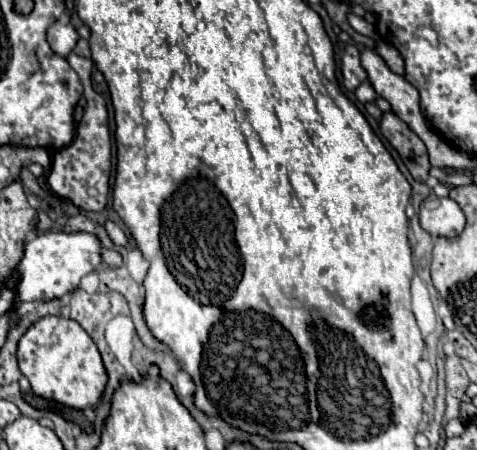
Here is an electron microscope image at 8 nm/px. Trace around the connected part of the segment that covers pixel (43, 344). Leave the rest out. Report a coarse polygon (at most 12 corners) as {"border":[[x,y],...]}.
{"border":[[71,318],[37,320],[19,368],[33,392],[95,408],[107,372]]}

